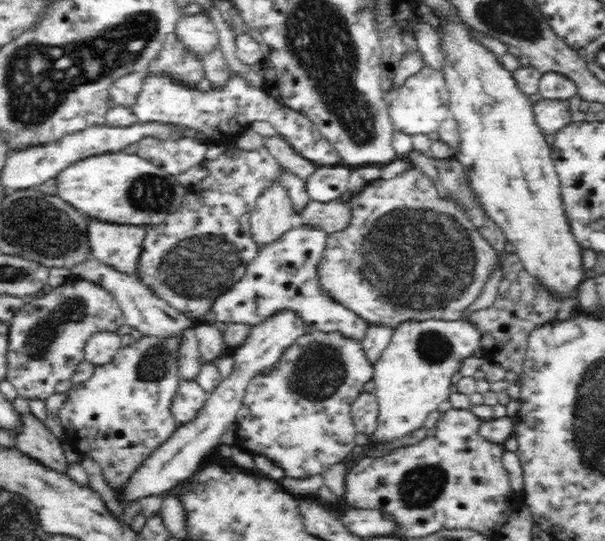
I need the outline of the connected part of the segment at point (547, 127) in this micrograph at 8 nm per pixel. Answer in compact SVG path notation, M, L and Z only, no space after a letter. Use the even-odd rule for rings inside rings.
M567 100L537 101L532 107L534 120L544 134L556 134L571 120L570 106Z

